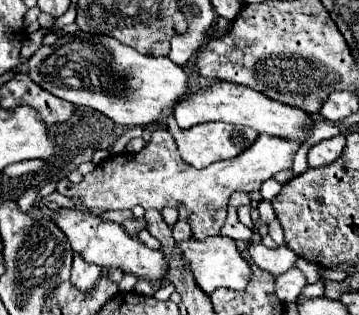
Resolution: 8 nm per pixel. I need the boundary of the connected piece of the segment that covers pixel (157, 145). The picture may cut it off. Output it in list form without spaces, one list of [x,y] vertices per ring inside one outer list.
[[[162,128],[154,130],[152,140],[142,152],[116,154],[108,158],[90,174],[86,174],[80,184],[62,180],[62,194],[68,198],[80,198],[82,206],[88,210],[130,210],[134,206],[142,206],[144,210],[162,212],[166,206],[178,208],[180,204],[184,204],[192,234],[196,240],[200,240],[216,236],[220,232],[226,220],[230,194],[250,194],[252,190],[260,190],[264,180],[272,178],[282,170],[290,170],[298,148],[298,142],[260,134],[258,140],[244,154],[238,154],[238,158],[220,160],[204,170],[196,170],[180,158],[172,134],[166,128]]]

